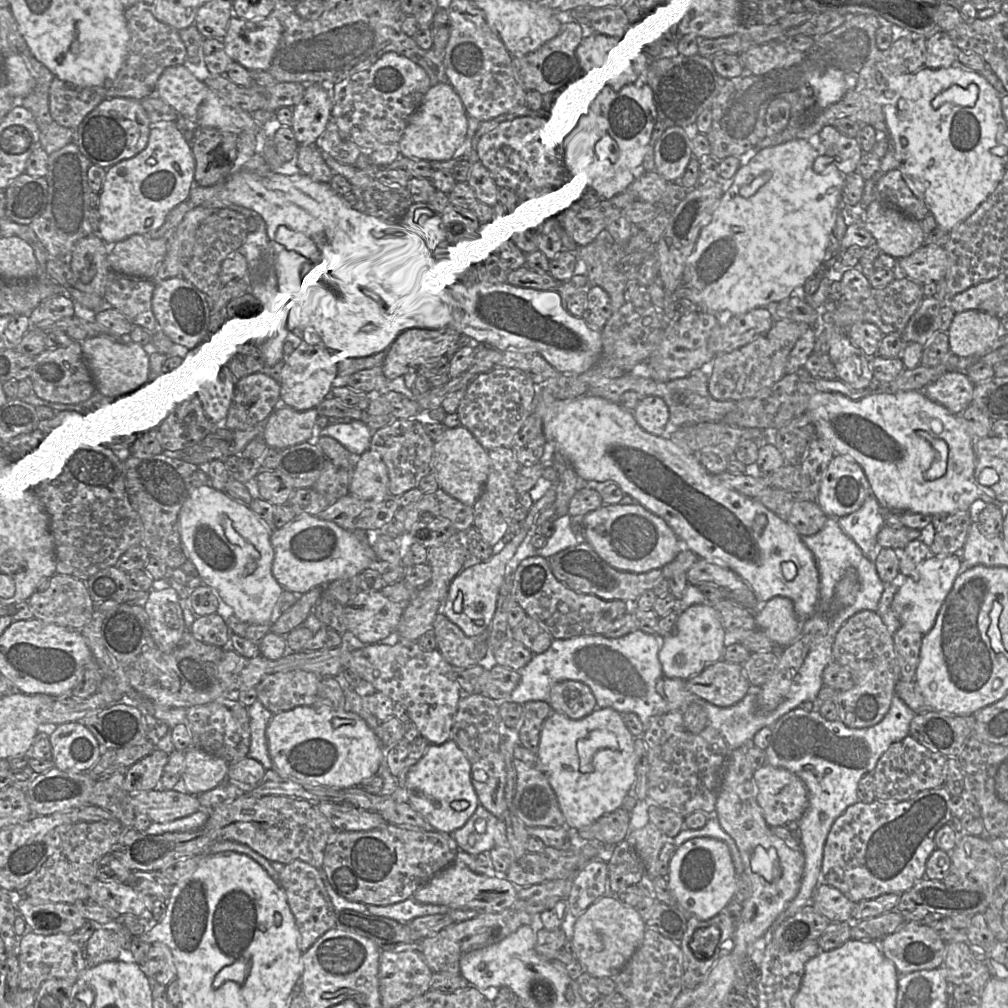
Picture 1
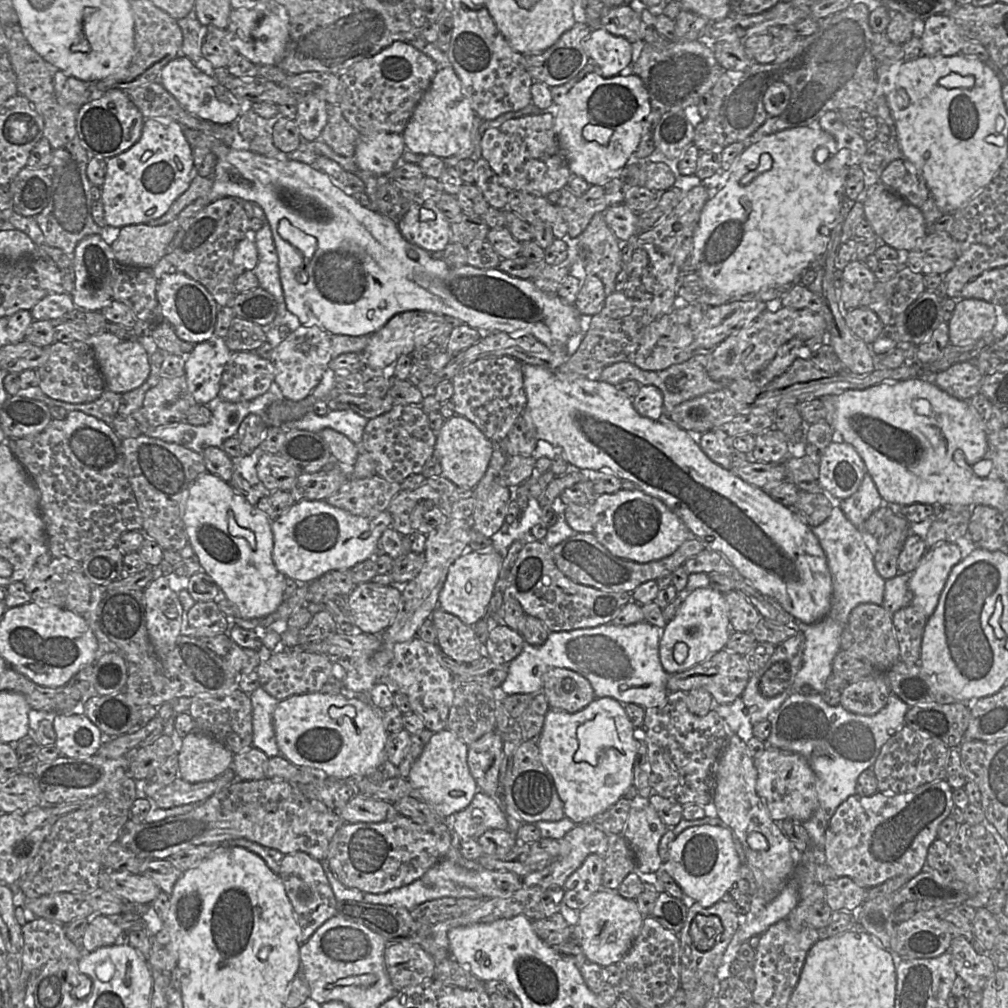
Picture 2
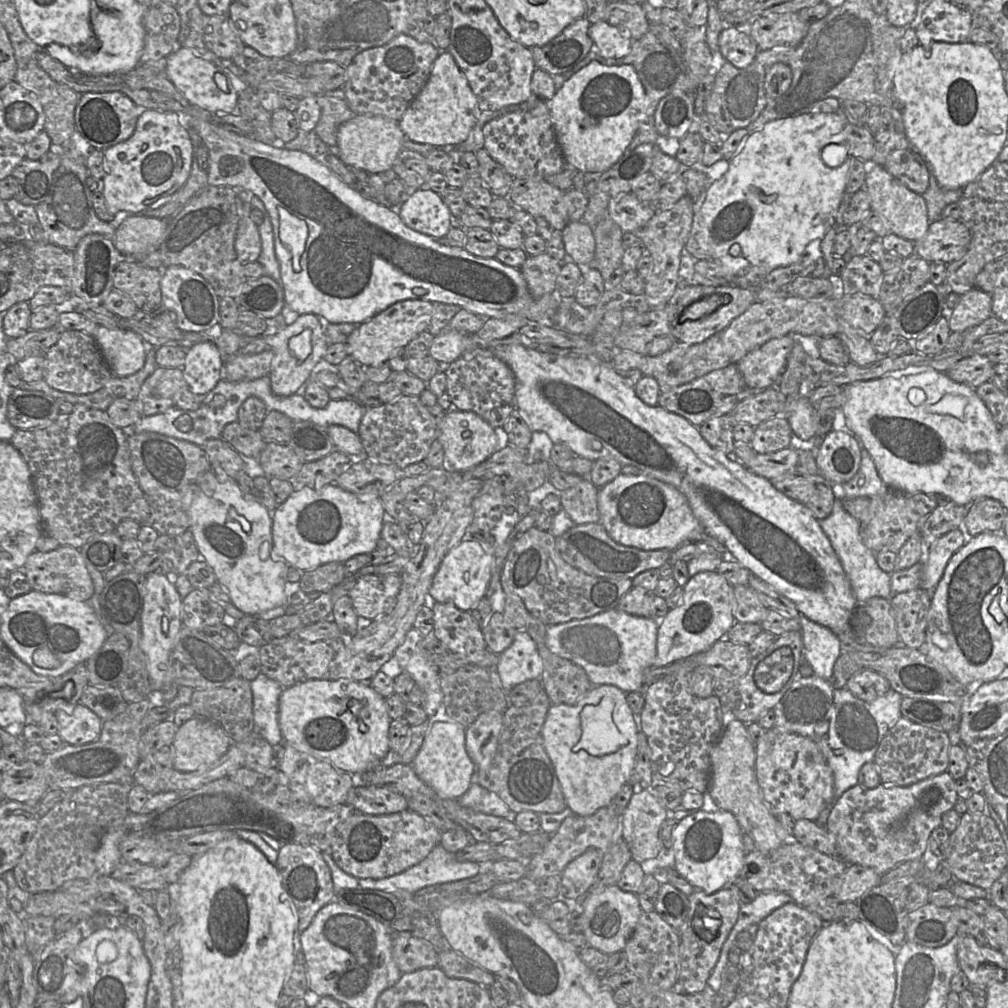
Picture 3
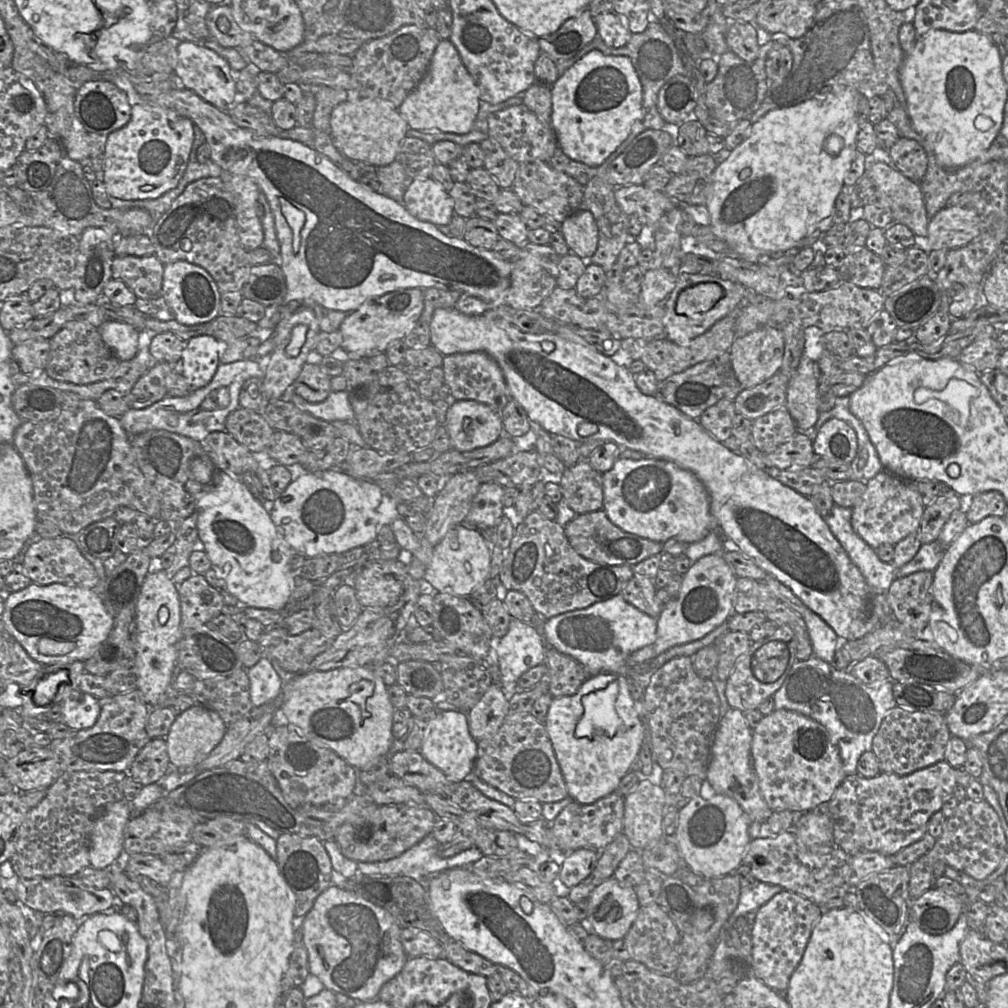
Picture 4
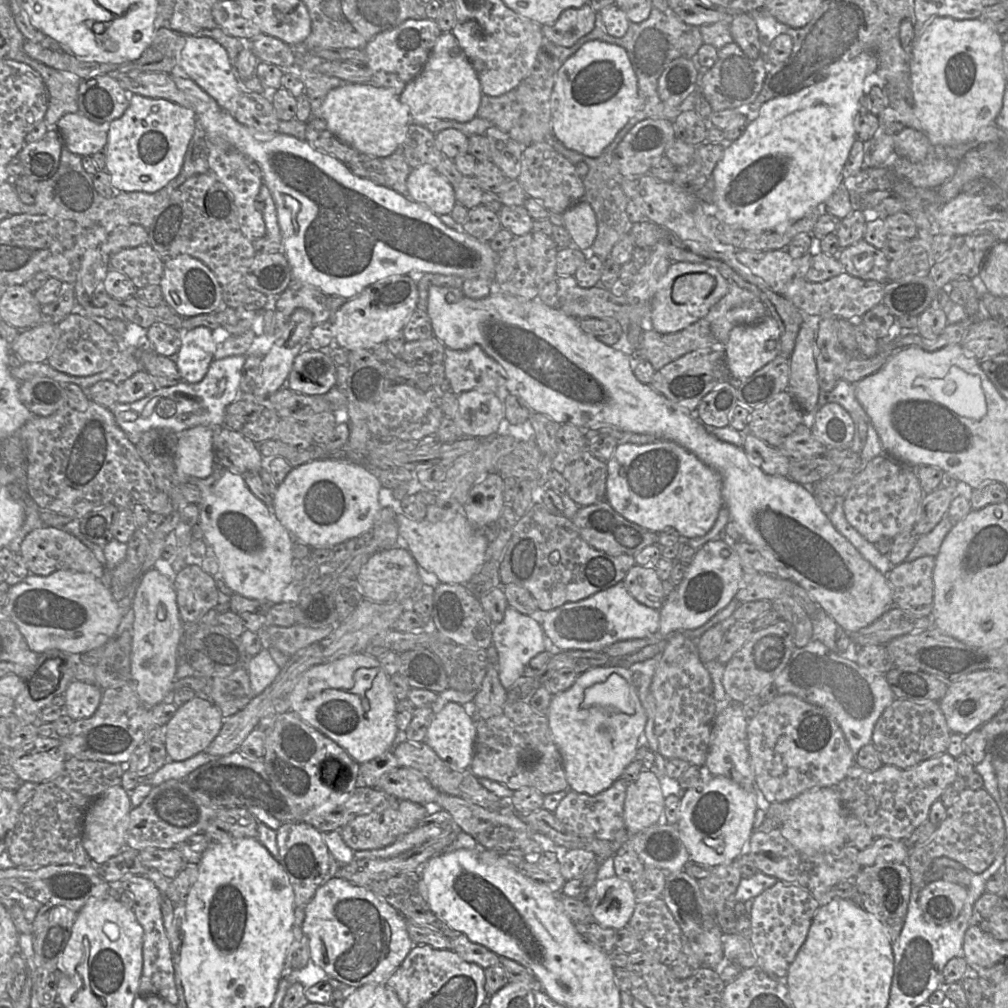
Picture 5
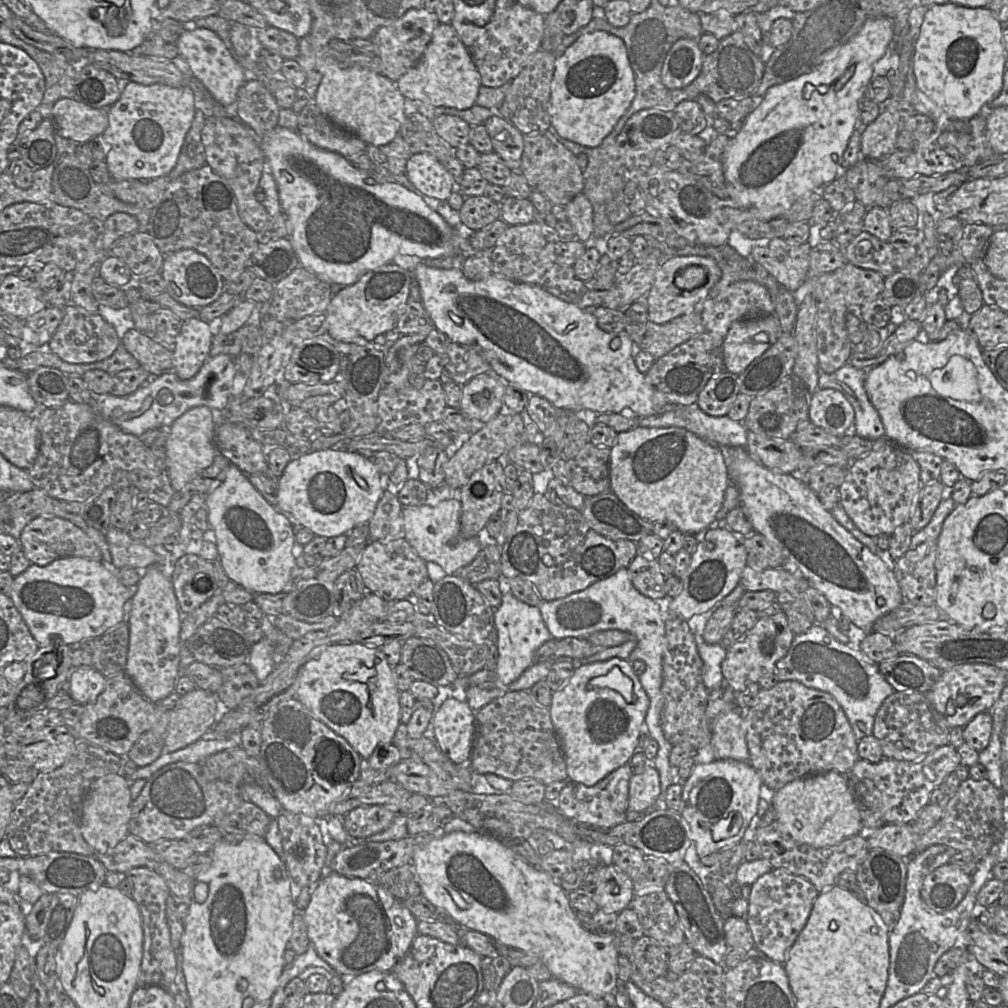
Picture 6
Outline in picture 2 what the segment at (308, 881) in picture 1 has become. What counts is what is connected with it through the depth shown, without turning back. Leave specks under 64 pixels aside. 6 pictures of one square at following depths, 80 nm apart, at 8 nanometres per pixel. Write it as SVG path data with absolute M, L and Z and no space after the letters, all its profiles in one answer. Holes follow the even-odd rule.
M301 851L283 856L278 873L299 924L299 944L305 943L328 919L338 913L338 901L321 862Z

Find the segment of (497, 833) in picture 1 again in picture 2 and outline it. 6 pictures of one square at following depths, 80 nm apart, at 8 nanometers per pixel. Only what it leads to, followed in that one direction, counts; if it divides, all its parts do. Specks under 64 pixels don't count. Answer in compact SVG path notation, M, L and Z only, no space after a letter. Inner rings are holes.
M478 790L464 810L445 819L449 832L456 834L460 841L479 837L490 829L507 829L504 812L494 798Z

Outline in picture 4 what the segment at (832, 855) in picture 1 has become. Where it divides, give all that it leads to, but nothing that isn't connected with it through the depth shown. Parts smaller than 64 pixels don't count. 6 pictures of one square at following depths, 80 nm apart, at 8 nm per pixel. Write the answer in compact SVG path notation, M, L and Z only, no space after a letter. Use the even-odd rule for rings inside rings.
M946 760L907 776L880 772L873 778L865 778L854 773L838 786L827 811L835 824L841 824L845 831L856 836L861 851L892 856L925 835L930 817L941 811L955 786L956 769Z

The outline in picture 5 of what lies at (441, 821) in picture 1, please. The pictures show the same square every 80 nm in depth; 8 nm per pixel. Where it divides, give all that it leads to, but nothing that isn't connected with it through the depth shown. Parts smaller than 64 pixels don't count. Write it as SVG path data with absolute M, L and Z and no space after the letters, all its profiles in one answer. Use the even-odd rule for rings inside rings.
M447 703L434 714L425 742L453 770L470 769L476 745L476 722L470 709Z

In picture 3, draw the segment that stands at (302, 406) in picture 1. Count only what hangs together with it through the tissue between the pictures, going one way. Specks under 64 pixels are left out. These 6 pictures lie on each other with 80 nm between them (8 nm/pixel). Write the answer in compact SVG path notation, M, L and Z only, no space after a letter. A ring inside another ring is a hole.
M314 314L299 315L293 324L286 325L275 335L266 336L264 339L273 351L268 375L272 392L280 397L298 393L311 378L314 368L326 354L326 336L318 316Z

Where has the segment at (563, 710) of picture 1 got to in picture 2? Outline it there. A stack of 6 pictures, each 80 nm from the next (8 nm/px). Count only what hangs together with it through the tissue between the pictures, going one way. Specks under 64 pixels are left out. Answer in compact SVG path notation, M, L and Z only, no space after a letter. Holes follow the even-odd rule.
M553 668L544 675L543 689L550 709L576 713L594 699L590 682L579 673L566 668Z

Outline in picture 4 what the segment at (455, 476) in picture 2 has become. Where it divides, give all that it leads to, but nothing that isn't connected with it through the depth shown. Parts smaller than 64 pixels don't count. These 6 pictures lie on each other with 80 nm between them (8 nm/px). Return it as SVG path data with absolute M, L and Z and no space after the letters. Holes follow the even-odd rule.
M455 400L445 420L451 448L469 452L498 440L502 432L501 415L489 406L471 400Z

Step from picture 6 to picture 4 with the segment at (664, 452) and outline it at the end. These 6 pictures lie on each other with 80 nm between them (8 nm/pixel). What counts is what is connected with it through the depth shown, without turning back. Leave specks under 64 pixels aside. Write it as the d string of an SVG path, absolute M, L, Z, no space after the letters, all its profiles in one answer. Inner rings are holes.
M620 457L616 461L614 466L609 471L603 474L603 510L605 511L609 520L623 531L662 544L670 538L675 538L677 540L682 540L688 543L697 542L703 539L705 536L707 536L711 530L717 530L716 523L714 522L712 515L710 513L710 496L704 484L691 471L683 469L676 465L674 462L664 459L631 459Z

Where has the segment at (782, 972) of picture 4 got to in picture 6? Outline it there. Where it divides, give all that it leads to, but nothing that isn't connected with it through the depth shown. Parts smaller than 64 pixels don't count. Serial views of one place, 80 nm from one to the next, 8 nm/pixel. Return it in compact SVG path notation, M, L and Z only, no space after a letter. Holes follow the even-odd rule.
M772 868L752 885L748 900L747 924L753 937L755 951L765 958L782 964L804 928L818 895L807 879L781 868Z

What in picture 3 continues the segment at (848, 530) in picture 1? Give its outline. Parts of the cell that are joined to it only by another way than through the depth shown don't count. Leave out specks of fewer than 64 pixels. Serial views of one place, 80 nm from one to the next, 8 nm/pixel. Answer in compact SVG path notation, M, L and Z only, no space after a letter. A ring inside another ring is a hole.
M861 444L860 451L860 468L852 479L837 486L837 499L873 497L889 490L881 480L870 454Z

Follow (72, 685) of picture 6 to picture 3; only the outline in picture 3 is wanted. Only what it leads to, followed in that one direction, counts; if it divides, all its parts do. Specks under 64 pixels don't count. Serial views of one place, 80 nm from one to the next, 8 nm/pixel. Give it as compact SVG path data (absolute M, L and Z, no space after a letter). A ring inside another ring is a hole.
M80 702L73 709L58 710L55 715L58 735L65 744L85 745L101 733L101 719Z

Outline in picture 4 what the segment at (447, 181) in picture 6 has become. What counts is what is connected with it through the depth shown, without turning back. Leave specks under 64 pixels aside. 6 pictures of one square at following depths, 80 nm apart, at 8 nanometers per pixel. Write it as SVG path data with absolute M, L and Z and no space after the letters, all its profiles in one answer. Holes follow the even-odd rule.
M431 177L411 180L403 205L413 217L437 227L449 224L454 215L449 192Z

